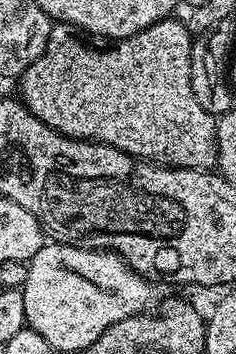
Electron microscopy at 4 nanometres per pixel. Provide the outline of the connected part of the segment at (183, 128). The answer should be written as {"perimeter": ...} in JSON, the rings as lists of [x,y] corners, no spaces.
{"perimeter":[[[176,19],[159,20],[115,42],[93,42],[73,24],[53,23],[46,50],[18,77],[19,99],[28,107],[30,114],[72,140],[109,144],[137,160],[162,164],[165,168],[215,169],[218,120],[202,110],[202,106],[198,106],[198,98],[194,98],[194,86],[190,82],[194,36],[183,19]]]}

